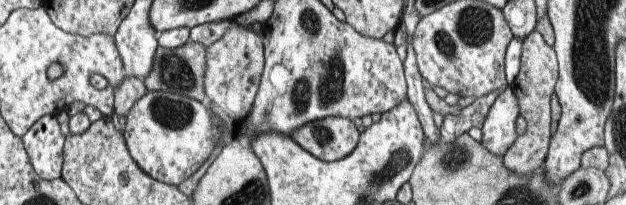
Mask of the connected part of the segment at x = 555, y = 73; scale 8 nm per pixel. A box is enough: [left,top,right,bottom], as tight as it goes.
[503,30,559,177]

